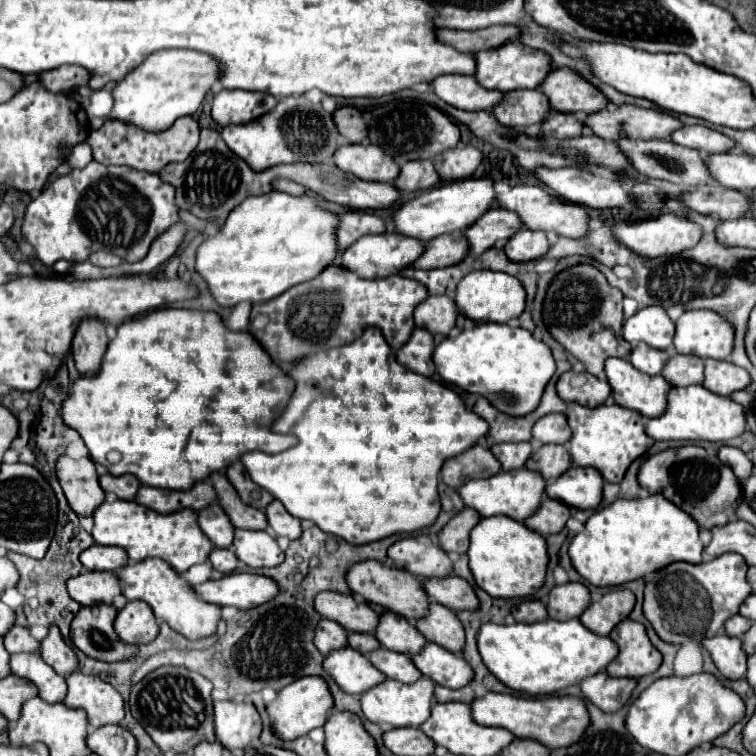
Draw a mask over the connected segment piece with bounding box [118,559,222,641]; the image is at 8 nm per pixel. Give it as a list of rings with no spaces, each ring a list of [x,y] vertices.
[[[144,559],[138,563],[128,563],[118,571],[118,577],[122,581],[122,595],[128,601],[134,599],[146,601],[158,619],[166,621],[172,629],[176,629],[176,633],[188,637],[190,641],[210,637],[218,631],[222,607],[200,599],[194,587],[186,579],[182,579],[182,575],[176,573],[164,559]]]

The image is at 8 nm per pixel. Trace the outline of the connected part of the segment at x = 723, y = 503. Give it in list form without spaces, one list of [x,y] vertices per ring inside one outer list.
[[[696,445],[668,449],[648,457],[640,467],[638,481],[650,495],[662,493],[708,531],[716,525],[726,525],[736,513],[736,505],[740,505],[740,481],[732,469],[722,465],[718,455],[708,455],[704,447]]]

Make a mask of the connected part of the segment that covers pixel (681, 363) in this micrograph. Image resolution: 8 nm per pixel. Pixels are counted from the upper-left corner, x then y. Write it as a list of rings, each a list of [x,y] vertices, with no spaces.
[[[674,353],[662,375],[676,387],[688,387],[704,381],[704,359],[694,355],[678,355]]]

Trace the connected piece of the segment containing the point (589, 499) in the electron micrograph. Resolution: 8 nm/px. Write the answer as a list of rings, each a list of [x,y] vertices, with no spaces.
[[[572,467],[562,477],[546,485],[546,495],[576,509],[596,509],[600,505],[602,485],[604,479],[596,469]]]

